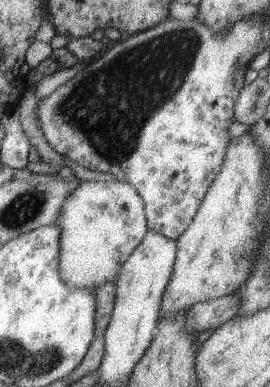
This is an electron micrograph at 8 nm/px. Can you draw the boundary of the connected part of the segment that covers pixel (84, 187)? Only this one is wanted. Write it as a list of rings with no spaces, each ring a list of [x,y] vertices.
[[[115,179],[111,182],[79,181],[77,190],[71,194],[71,198],[65,200],[56,226],[61,230],[59,272],[63,282],[67,282],[67,286],[86,287],[93,290],[103,286],[105,282],[118,280],[121,266],[149,232],[145,206],[139,192],[131,184]]]

